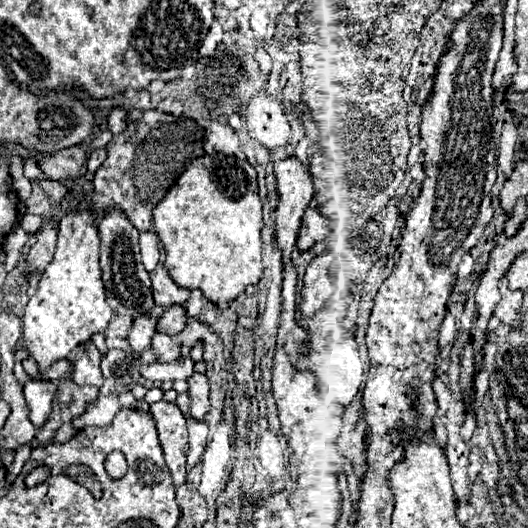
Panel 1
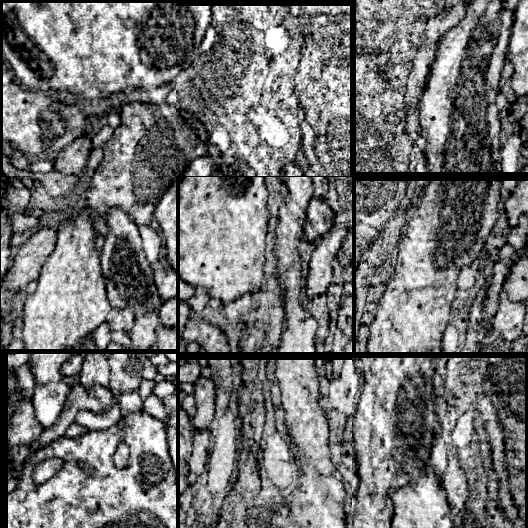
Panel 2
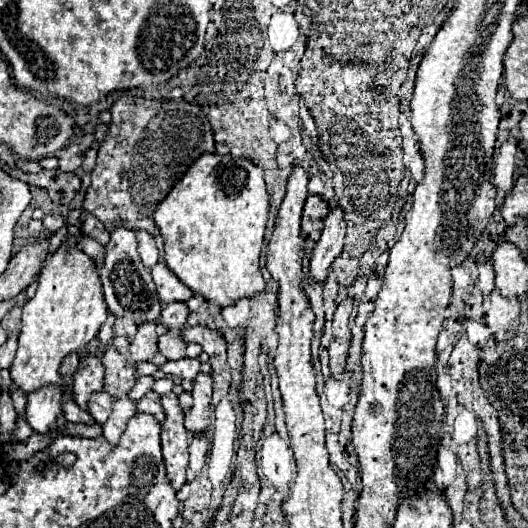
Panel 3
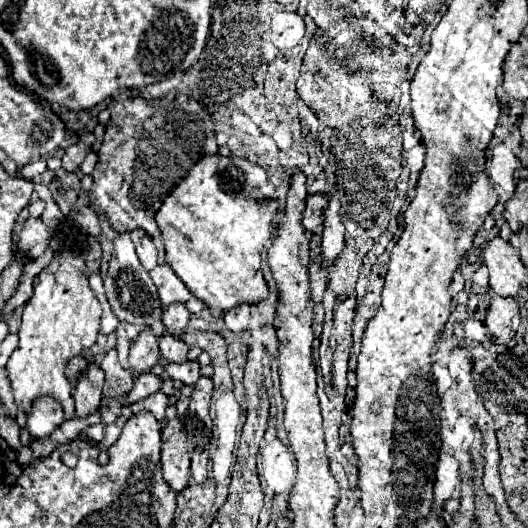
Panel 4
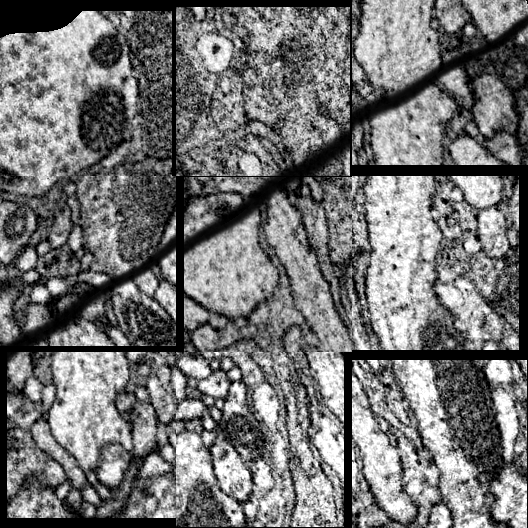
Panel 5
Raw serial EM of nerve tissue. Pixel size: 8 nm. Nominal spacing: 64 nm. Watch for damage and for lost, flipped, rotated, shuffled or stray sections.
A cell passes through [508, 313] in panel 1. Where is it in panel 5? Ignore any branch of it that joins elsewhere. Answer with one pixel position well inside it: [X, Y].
[492, 227]

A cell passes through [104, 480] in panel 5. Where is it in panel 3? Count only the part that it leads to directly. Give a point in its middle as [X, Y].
[44, 407]

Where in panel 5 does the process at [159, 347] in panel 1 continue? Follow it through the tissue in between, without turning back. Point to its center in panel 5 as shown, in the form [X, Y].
[197, 366]

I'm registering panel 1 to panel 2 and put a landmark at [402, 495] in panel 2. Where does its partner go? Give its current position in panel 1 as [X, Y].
[406, 483]

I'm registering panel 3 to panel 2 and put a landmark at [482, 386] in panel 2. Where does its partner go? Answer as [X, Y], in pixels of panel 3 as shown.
[486, 381]

